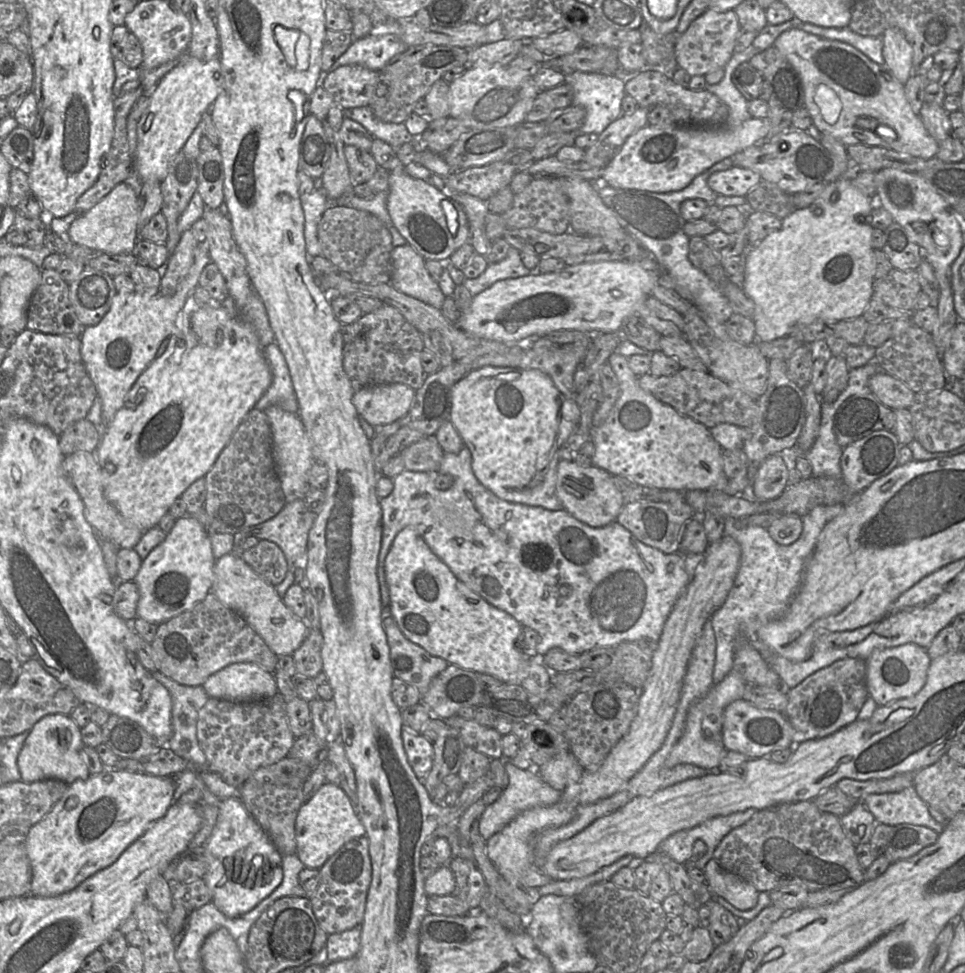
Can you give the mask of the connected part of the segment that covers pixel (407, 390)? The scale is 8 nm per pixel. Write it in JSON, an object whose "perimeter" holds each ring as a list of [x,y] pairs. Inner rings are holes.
{"perimeter":[[[402,383],[363,386],[352,397],[359,416],[377,427],[402,419],[410,410],[415,390]]]}

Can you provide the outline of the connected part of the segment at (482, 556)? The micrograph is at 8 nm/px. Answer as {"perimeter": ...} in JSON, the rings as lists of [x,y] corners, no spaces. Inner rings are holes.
{"perimeter":[[[465,445],[459,453],[444,453],[437,471],[404,470],[392,480],[393,491],[379,499],[382,539],[377,577],[382,607],[390,604],[385,559],[396,535],[405,527],[417,530],[431,551],[469,590],[493,607],[510,614],[522,626],[536,631],[539,656],[555,647],[579,655],[587,650],[637,640],[654,642],[656,648],[670,612],[692,579],[686,572],[683,555],[679,552],[665,554],[641,543],[617,521],[594,528],[565,510],[551,511],[499,499],[477,480],[472,470],[471,452]],[[439,474],[453,476],[451,488],[439,490],[435,487]]]}

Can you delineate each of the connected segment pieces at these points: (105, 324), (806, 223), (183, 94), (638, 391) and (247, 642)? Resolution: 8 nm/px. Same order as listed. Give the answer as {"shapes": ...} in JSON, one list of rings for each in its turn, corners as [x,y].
{"shapes":[[[[206,239],[196,245],[193,264],[173,296],[167,297],[160,293],[141,295],[136,291],[117,292],[102,320],[83,329],[80,336],[80,353],[86,372],[101,400],[101,437],[113,422],[116,413],[123,407],[128,392],[139,376],[156,360],[156,353],[162,341],[175,332],[178,315],[189,294],[198,286],[200,274],[210,261]]],[[[842,176],[828,183],[810,206],[783,219],[778,231],[767,235],[757,246],[748,248],[742,290],[755,305],[752,321],[757,340],[770,342],[787,337],[796,325],[817,320],[846,320],[863,315],[873,296],[875,280],[871,210],[870,197],[852,184],[850,176]]],[[[184,55],[182,62],[166,73],[150,92],[150,104],[137,124],[134,167],[143,181],[161,182],[169,165],[182,150],[202,119],[202,115],[220,94],[223,73],[220,58],[203,61]]],[[[613,353],[609,359],[608,363],[611,365],[617,380],[619,382],[620,391],[619,396],[611,409],[607,419],[605,422],[598,428],[592,429],[592,440],[595,445],[595,453],[592,459],[593,466],[601,468],[607,471],[611,475],[623,476],[632,482],[641,485],[643,487],[655,488],[658,490],[724,490],[727,485],[728,478],[726,477],[723,470],[723,460],[721,457],[722,448],[721,446],[714,440],[710,433],[710,429],[705,425],[693,420],[690,417],[681,415],[678,413],[673,407],[664,404],[653,397],[651,394],[644,391],[639,383],[638,376],[636,376],[633,371],[628,366],[628,358],[622,356],[618,353]]],[[[209,592],[192,609],[158,625],[151,642],[156,669],[186,686],[203,685],[209,676],[234,663],[254,663],[273,674],[278,656],[244,618]]]]}

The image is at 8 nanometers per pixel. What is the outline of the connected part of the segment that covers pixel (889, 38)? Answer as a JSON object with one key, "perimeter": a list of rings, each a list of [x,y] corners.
{"perimeter":[[[889,28],[882,34],[882,55],[893,76],[903,85],[915,73],[912,47],[898,28]]]}

